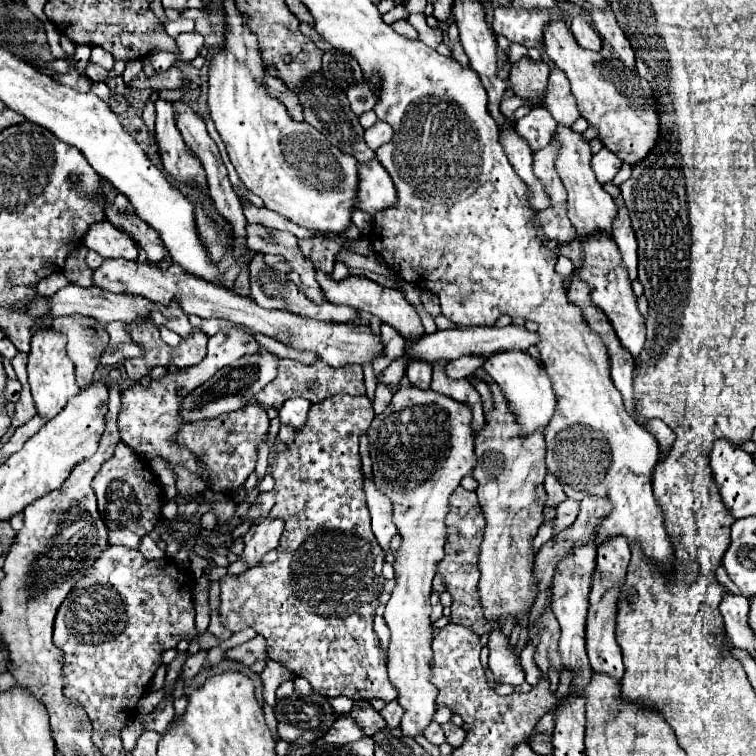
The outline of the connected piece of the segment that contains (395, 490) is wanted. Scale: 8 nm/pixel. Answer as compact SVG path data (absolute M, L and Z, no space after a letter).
M403 385L395 391L393 401L389 407L375 415L367 437L369 437L369 453L373 461L373 479L375 487L387 495L393 503L393 521L399 529L399 535L403 537L401 549L395 557L395 589L391 593L391 599L385 607L385 623L391 631L391 641L387 647L387 669L389 669L389 681L397 689L399 697L397 703L405 709L405 715L401 719L401 731L405 737L417 737L423 735L425 727L433 721L435 709L437 709L437 687L429 681L431 675L431 631L433 625L429 621L431 605L431 581L435 577L435 565L443 557L443 545L445 545L445 515L449 509L449 495L459 487L459 481L463 475L469 475L475 467L475 453L473 453L473 433L471 433L471 409L467 405L459 405L457 401L451 401L449 397L443 397L431 389L415 389L409 385Z

